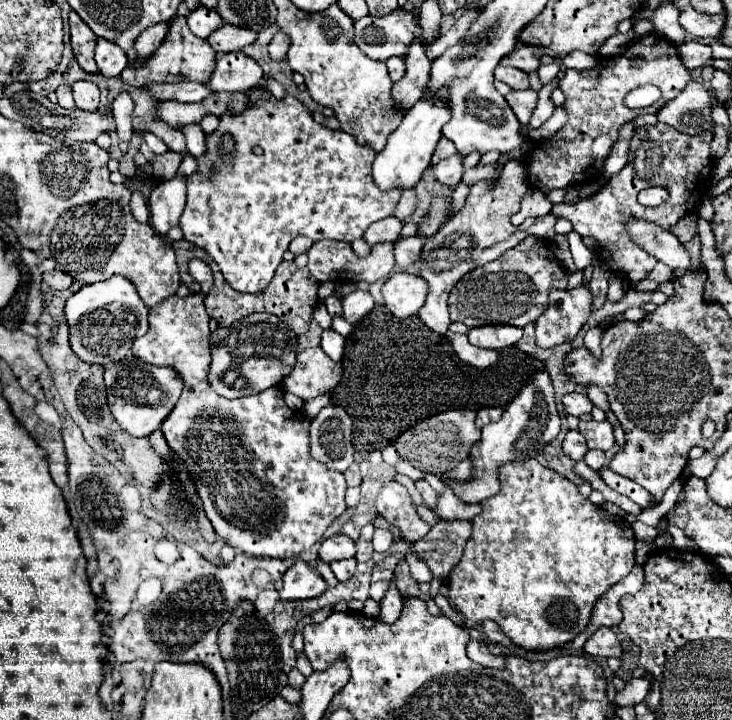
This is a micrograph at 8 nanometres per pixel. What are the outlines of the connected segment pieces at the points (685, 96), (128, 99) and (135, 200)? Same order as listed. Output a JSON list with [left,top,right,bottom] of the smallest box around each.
[[656,80,714,134],[112,92,134,152],[130,191,149,223]]

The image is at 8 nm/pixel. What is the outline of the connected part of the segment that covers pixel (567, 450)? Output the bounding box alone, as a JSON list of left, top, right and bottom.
[562,430,588,460]

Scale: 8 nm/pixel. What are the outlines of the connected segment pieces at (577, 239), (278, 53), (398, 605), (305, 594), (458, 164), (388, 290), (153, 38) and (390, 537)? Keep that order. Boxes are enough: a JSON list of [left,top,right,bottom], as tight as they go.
[[566,230,594,270],[268,32,290,62],[380,576,402,622],[280,560,328,602],[432,154,462,184],[382,272,428,318],[136,22,168,60],[374,528,394,552]]

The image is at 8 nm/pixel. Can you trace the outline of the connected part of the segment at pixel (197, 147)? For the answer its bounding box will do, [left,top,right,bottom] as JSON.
[180,124,204,156]

